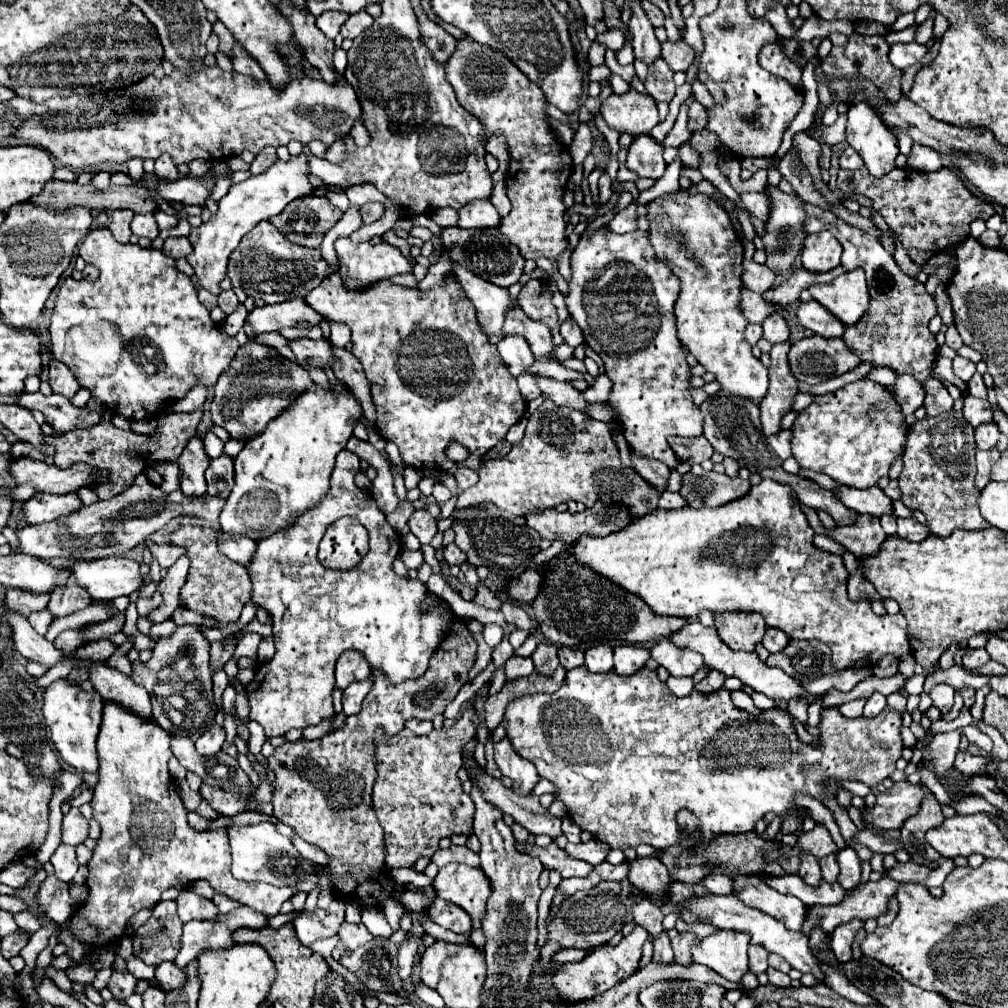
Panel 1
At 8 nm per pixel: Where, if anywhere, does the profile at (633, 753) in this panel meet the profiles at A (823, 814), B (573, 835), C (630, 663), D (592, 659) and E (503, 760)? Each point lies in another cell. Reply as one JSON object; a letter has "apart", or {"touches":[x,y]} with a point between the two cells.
{"A":{"touches":[806,795]},"B":{"touches":[574,822]},"C":{"touches":[626,674]},"D":{"touches":[596,672]},"E":{"touches":[522,756]}}

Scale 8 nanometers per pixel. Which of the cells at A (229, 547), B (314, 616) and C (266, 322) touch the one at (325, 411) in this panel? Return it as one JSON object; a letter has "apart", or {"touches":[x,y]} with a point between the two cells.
{"A":{"touches":[240,534]},"B":{"touches":[313,507]},"C":"apart"}

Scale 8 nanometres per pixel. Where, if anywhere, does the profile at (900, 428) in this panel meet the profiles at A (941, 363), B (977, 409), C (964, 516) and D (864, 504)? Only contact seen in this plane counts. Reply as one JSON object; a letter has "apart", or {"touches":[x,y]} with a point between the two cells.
{"A":"apart","B":"apart","C":{"touches":[906,441]},"D":{"touches":[857,487]}}

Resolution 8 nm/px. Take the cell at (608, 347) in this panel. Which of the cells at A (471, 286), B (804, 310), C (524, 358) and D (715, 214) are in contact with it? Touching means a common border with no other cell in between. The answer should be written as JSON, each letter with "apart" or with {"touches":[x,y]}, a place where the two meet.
{"A":"apart","B":"apart","C":"apart","D":{"touches":[680,285]}}

